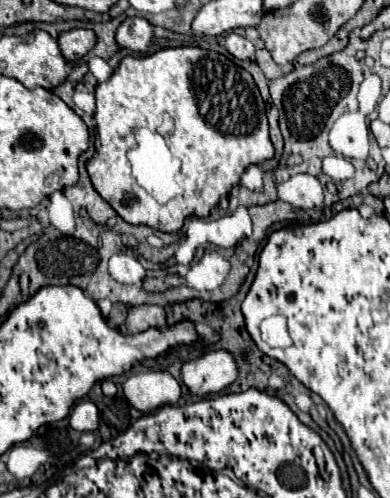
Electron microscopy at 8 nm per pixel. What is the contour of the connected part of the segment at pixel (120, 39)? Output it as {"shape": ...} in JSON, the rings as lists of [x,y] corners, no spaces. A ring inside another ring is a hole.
{"shape":[[[126,17],[116,31],[116,43],[136,53],[144,53],[150,41],[152,41],[152,25],[142,17]]]}

